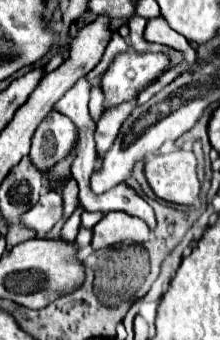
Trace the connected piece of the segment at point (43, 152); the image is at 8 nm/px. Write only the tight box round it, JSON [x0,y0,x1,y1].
[30,112,76,172]

